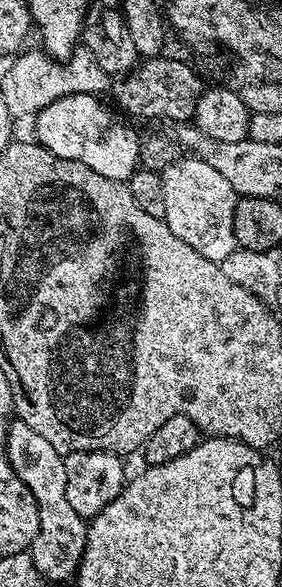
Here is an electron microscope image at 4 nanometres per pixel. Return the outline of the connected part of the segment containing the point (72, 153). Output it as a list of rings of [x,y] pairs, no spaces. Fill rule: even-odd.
[[[70,94],[59,98],[40,112],[37,112],[35,138],[41,146],[64,160],[76,160],[87,165],[96,173],[116,182],[127,182],[139,168],[140,162],[140,135],[114,112],[107,109],[99,96],[90,94]]]

